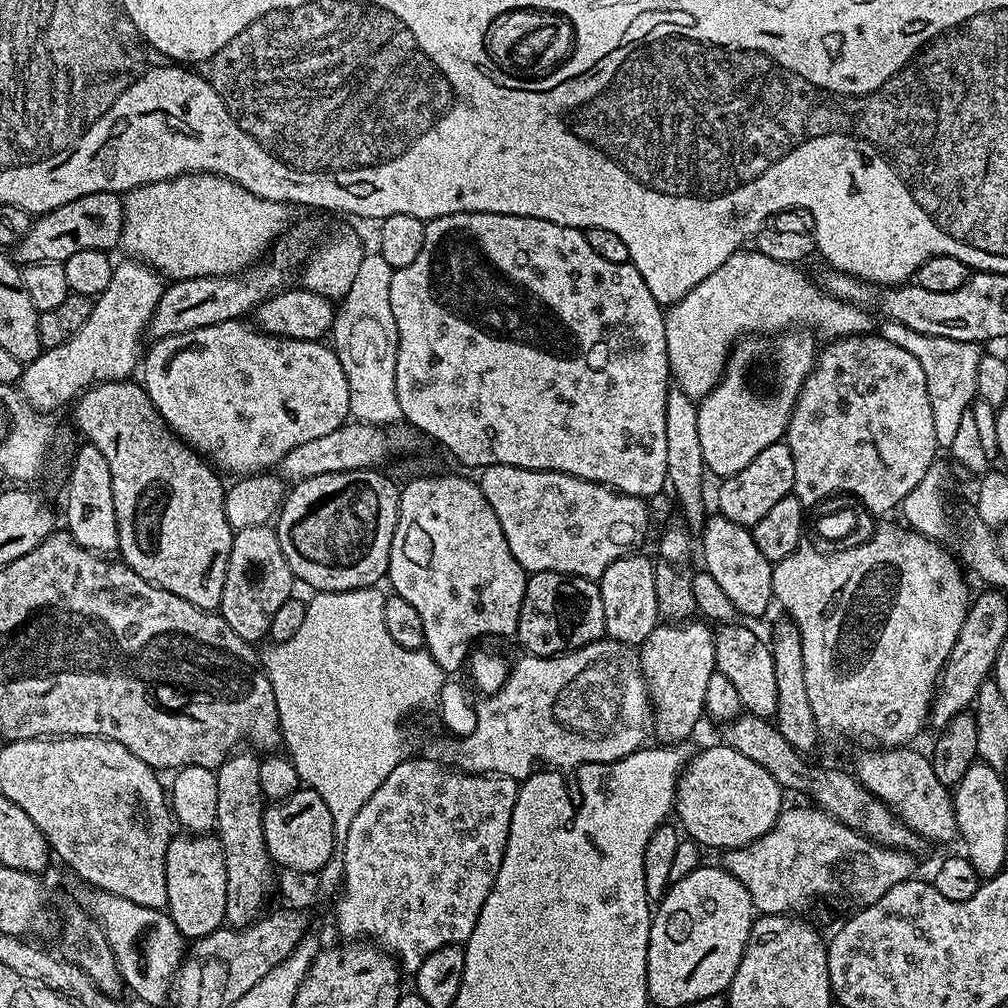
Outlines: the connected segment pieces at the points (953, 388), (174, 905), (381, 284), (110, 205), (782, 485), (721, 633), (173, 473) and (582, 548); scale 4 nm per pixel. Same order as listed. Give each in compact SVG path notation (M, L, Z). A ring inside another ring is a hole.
M889 319L879 325L878 334L886 341L909 351L921 363L933 411L935 442L939 449L951 449L955 432L959 427L959 419L977 397L978 362L983 356L983 347L980 344L958 342L956 339L942 338L938 335L919 334L897 320Z
M176 834L166 850L166 911L189 941L201 940L225 923L226 862L219 839L212 834Z
M372 250L364 255L362 263L358 265L358 271L354 278L350 290L346 290L344 299L339 301L338 307L335 309L332 320L332 330L330 333L330 347L335 352L338 362L342 362L342 370L346 374L346 382L350 386L350 416L353 421L361 424L394 424L401 419L400 407L398 406L398 390L395 388L395 366L398 363L398 326L394 322L394 310L390 310L390 278L392 277L393 268L390 262L386 262L386 258L380 256L379 251Z
M99 192L86 194L82 198L74 198L74 202L66 202L66 206L58 206L54 210L37 215L31 221L28 233L17 241L10 255L17 265L37 264L51 260L63 262L70 254L78 254L78 250L112 250L120 244L120 235L124 225L124 201L115 192Z
M787 442L771 444L745 466L738 474L723 477L719 481L720 489L716 492L716 504L719 515L730 518L730 522L738 522L743 528L751 530L758 518L770 511L781 498L793 495L794 486L794 454L790 454Z
M733 622L715 629L716 638L716 670L726 674L730 682L734 682L734 690L738 690L741 705L751 715L765 718L775 717L778 706L778 685L774 682L774 662L772 650L747 628L744 622Z
M129 378L93 384L74 404L77 430L87 443L102 450L102 458L110 466L110 478L114 478L119 559L162 590L170 590L170 594L178 594L178 598L186 598L199 608L219 609L234 535L224 509L225 485L220 485L211 468L156 413L143 383L134 381Z
M495 464L479 473L478 483L486 502L498 514L502 534L510 546L510 554L518 558L524 571L565 572L568 576L585 576L599 581L600 575L618 558L629 555L644 540L648 532L649 505L639 496L627 496L570 474L561 472L535 472L505 464Z

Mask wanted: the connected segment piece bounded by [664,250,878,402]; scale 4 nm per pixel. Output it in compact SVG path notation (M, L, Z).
M738 250L726 258L726 262L722 262L722 266L710 274L710 278L702 278L698 286L691 288L678 303L671 305L664 313L664 325L668 370L675 387L681 388L694 401L703 400L720 381L734 345L749 334L779 334L789 330L821 328L828 338L839 338L877 331L878 320L871 311L835 300L823 287L816 285L815 288L802 269L794 264L774 262L774 258L766 258L766 254L755 250Z

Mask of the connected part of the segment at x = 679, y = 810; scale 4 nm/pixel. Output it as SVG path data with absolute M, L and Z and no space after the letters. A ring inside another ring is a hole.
M717 742L685 764L676 784L674 816L679 827L705 849L745 848L776 825L786 804L784 796L785 789L758 762L738 754L729 744Z

